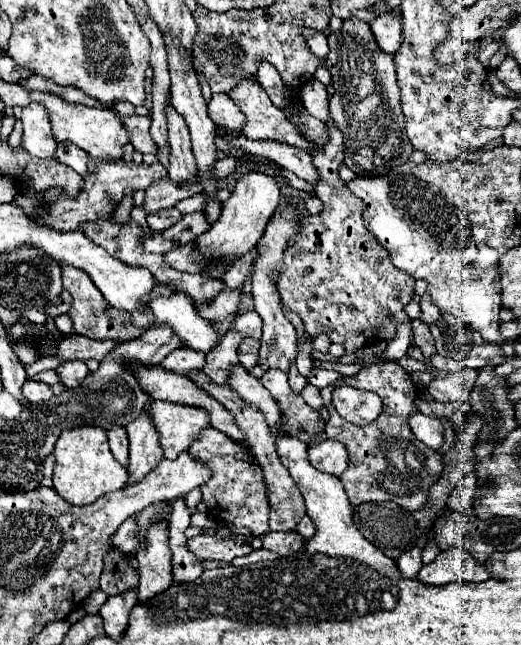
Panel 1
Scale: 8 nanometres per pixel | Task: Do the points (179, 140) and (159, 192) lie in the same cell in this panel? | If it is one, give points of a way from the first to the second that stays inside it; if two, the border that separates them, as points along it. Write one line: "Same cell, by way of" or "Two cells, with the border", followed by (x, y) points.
Two cells, with the border (169, 178), (173, 180), (173, 182), (176, 182), (178, 185), (190, 185), (190, 183), (195, 180), (197, 172)

